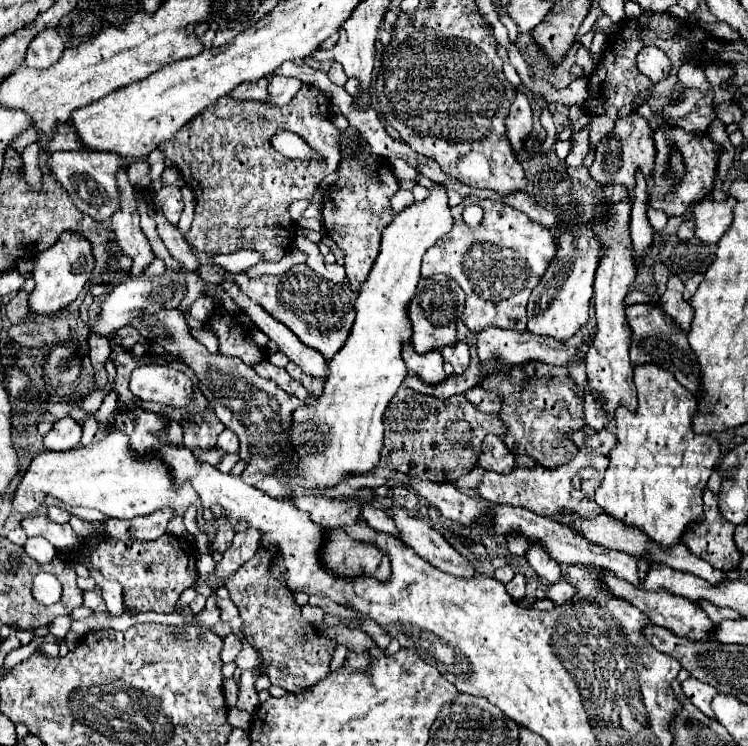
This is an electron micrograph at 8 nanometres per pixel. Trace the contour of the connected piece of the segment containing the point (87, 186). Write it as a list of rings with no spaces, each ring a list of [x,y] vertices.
[[[54,152],[46,160],[46,170],[56,176],[60,186],[68,192],[74,206],[94,218],[96,222],[106,222],[112,216],[112,210],[116,210],[116,180],[114,174],[120,166],[128,166],[126,160],[122,160],[116,154],[96,154],[96,152]]]

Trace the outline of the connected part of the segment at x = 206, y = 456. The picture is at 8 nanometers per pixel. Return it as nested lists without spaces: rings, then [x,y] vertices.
[[[212,448],[212,450],[194,450],[194,454],[196,454],[196,458],[202,458],[204,462],[208,462],[212,466],[216,466],[222,460],[222,452],[216,450],[216,448]]]

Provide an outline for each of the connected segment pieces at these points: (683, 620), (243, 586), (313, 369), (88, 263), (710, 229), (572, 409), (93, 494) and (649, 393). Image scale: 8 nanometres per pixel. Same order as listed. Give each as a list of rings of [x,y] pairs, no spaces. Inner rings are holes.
[[[600,570],[598,576],[600,576],[600,580],[606,584],[606,590],[608,590],[610,594],[614,594],[616,598],[622,598],[622,600],[626,600],[626,602],[630,602],[630,604],[634,604],[634,606],[638,606],[638,610],[644,612],[644,614],[650,618],[652,624],[664,626],[664,628],[672,630],[672,632],[678,634],[678,636],[684,636],[684,638],[708,638],[708,634],[710,634],[712,626],[714,626],[714,624],[710,622],[710,618],[708,618],[702,610],[696,608],[694,602],[690,602],[690,600],[686,600],[686,598],[682,598],[682,596],[668,594],[666,590],[656,590],[656,592],[638,590],[638,588],[634,588],[632,584],[624,582],[624,580],[616,580],[614,574],[608,574],[608,570]]]
[[[258,550],[252,560],[242,564],[226,580],[226,588],[232,602],[240,610],[240,618],[244,620],[242,632],[246,634],[248,642],[260,650],[266,662],[266,674],[274,686],[302,694],[330,674],[328,664],[336,644],[324,640],[316,628],[302,620],[300,606],[294,602],[294,594],[290,590],[284,590],[284,586],[272,586],[272,582],[268,582],[268,554],[264,554],[264,550]],[[280,666],[286,666],[288,672],[282,674]]]
[[[222,282],[222,286],[224,286],[224,290],[232,296],[232,300],[234,300],[242,310],[246,310],[246,312],[250,314],[252,322],[254,322],[264,334],[268,334],[270,340],[274,340],[274,342],[278,344],[278,348],[280,348],[296,366],[300,366],[300,368],[302,368],[306,374],[310,374],[310,376],[326,378],[326,360],[324,360],[324,356],[322,356],[318,350],[314,350],[314,348],[302,344],[288,328],[284,328],[280,322],[274,322],[272,316],[268,316],[260,306],[256,306],[256,302],[248,302],[248,298],[244,298],[232,284]]]
[[[72,230],[62,232],[58,240],[48,250],[40,252],[34,260],[32,276],[36,280],[36,288],[28,300],[32,314],[52,314],[72,304],[82,292],[84,284],[88,282],[92,268],[94,268],[92,244],[78,232],[72,232]]]
[[[706,196],[690,206],[692,222],[696,224],[696,238],[708,244],[716,244],[720,236],[732,224],[732,202],[716,202],[712,196]]]
[[[530,360],[512,366],[510,372],[496,372],[482,382],[484,390],[492,390],[502,398],[498,418],[504,424],[504,442],[518,454],[530,454],[542,466],[560,466],[576,456],[576,446],[570,434],[582,430],[584,422],[584,396],[574,392],[574,378],[566,368],[548,366],[542,360]]]
[[[116,432],[98,436],[90,446],[78,446],[66,452],[42,452],[32,458],[20,486],[14,492],[12,508],[22,516],[32,516],[42,508],[46,496],[58,498],[66,506],[82,506],[100,510],[108,518],[128,520],[134,516],[146,516],[160,508],[176,508],[178,516],[170,520],[168,532],[182,534],[182,514],[188,504],[198,502],[192,486],[176,486],[170,480],[168,468],[150,456],[138,458],[128,446],[128,436]]]
[[[636,364],[634,366],[634,384],[638,390],[638,408],[628,410],[618,406],[616,410],[616,436],[618,446],[610,454],[610,466],[602,484],[596,490],[596,502],[614,518],[620,518],[626,524],[638,526],[652,540],[672,546],[680,542],[684,528],[702,518],[702,492],[714,470],[716,460],[720,458],[720,442],[712,434],[696,434],[694,418],[698,416],[698,400],[688,392],[672,372],[656,364]]]

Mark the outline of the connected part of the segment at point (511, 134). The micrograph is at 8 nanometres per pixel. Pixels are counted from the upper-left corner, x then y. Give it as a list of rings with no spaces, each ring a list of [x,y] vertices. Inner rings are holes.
[[[516,90],[514,102],[510,104],[510,116],[506,126],[508,126],[508,138],[512,142],[512,148],[520,154],[524,140],[532,132],[532,108],[528,96],[522,90]]]

